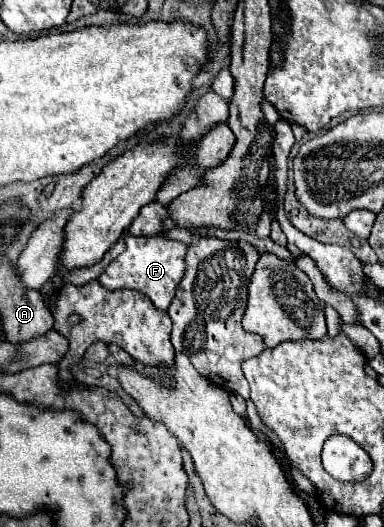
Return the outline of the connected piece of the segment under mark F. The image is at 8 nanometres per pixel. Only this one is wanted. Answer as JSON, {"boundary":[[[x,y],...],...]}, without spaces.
{"boundary":[[[162,235],[126,237],[124,241],[126,241],[126,251],[122,255],[118,255],[106,267],[106,271],[98,277],[98,283],[108,291],[134,289],[134,291],[146,295],[154,303],[156,309],[168,311],[168,307],[176,295],[176,289],[178,289],[178,285],[186,273],[186,251],[188,251],[188,247],[180,241],[172,241],[172,239],[166,239]]]}

